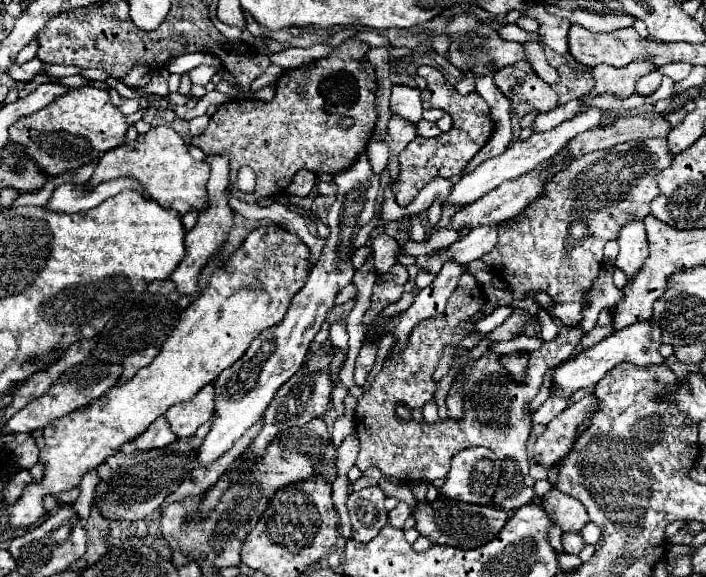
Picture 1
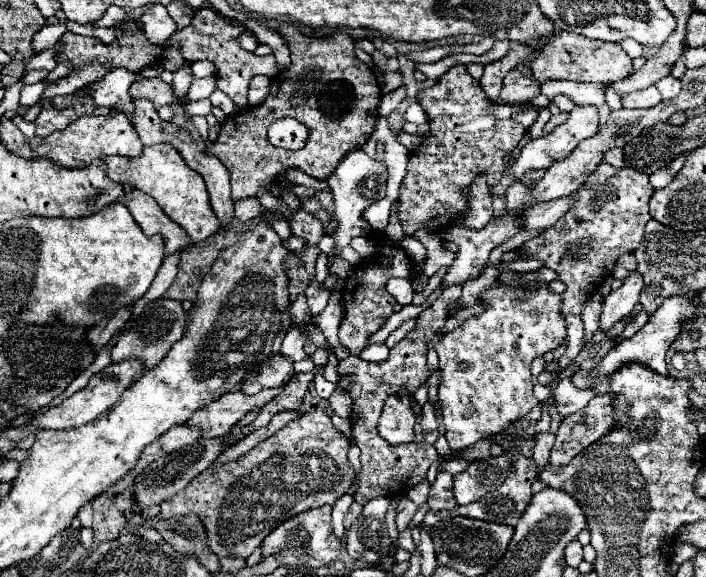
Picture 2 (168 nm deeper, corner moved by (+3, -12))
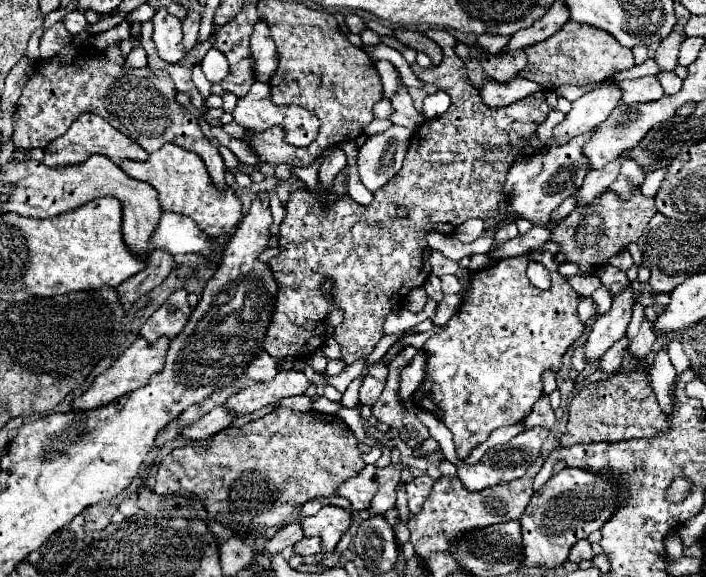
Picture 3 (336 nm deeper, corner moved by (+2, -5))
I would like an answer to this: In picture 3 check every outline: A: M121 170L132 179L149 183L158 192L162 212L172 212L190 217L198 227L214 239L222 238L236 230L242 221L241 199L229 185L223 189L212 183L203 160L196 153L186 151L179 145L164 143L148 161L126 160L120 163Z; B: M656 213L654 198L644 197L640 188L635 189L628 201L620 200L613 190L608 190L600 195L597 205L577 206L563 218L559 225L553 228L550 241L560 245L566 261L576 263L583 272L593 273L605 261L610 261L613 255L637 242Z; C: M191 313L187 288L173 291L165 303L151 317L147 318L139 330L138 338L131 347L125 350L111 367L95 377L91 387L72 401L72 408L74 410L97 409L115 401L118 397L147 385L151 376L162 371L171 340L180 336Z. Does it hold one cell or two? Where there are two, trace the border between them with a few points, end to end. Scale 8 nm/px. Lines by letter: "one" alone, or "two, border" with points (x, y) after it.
A: one
B: one
C: two, border (138, 338), (141, 337), (151, 343), (164, 335), (170, 340)

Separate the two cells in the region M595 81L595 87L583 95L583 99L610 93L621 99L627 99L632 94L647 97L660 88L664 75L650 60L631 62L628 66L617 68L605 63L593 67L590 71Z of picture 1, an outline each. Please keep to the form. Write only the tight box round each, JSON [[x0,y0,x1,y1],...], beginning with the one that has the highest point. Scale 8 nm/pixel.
[[583,60,656,99],[636,68,664,97]]

